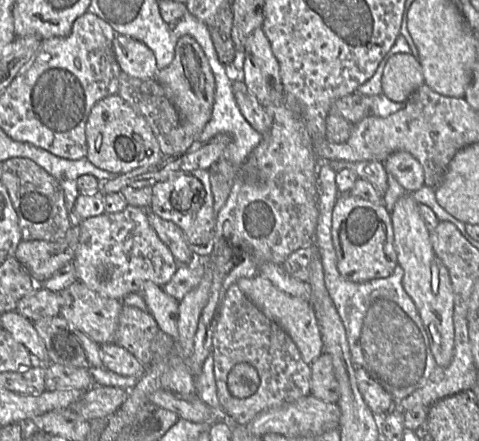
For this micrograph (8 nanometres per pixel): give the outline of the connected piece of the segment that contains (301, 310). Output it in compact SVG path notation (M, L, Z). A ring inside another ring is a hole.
M260 275L252 278L240 278L237 285L266 317L277 323L290 336L305 363L310 365L324 352L322 335L310 301L284 293L275 287L270 280Z

